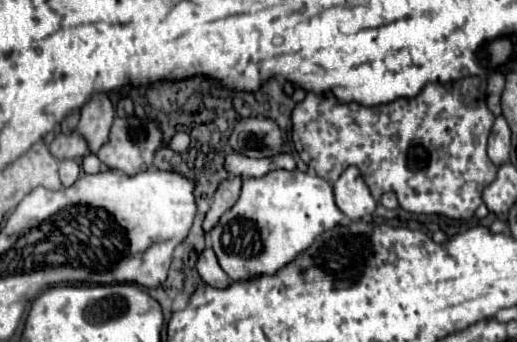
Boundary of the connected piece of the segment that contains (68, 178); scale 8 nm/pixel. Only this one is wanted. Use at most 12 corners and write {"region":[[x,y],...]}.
{"region":[[77,161],[59,163],[61,183],[73,185],[81,175]]}

